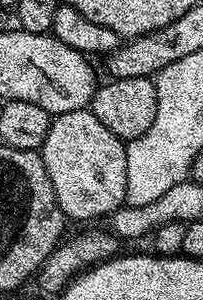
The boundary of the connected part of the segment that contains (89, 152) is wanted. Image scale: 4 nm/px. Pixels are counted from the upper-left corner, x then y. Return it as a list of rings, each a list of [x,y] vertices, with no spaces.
[[[84,109],[74,112],[66,112],[53,117],[50,124],[50,132],[46,136],[42,147],[44,155],[44,163],[46,164],[46,172],[50,176],[50,184],[54,184],[54,196],[58,200],[58,204],[62,208],[65,219],[76,222],[82,222],[90,218],[107,217],[109,214],[114,213],[120,206],[125,205],[126,202],[126,152],[128,151],[127,145],[121,142],[118,136],[114,136],[114,132],[110,132],[110,128],[106,128],[106,124],[102,124],[102,120],[98,120],[98,116],[94,116],[91,109]]]

